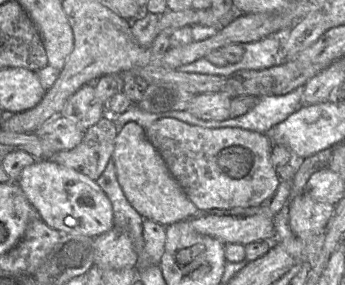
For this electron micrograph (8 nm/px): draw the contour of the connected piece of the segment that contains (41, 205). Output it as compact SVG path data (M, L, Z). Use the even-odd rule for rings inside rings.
M51 160L25 167L17 181L40 218L62 234L96 238L114 226L112 204L96 181Z

